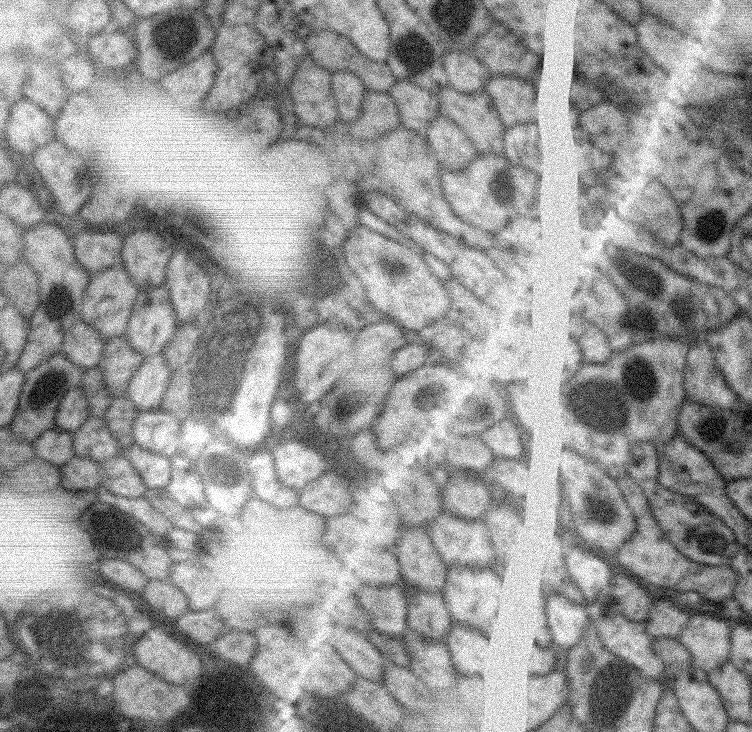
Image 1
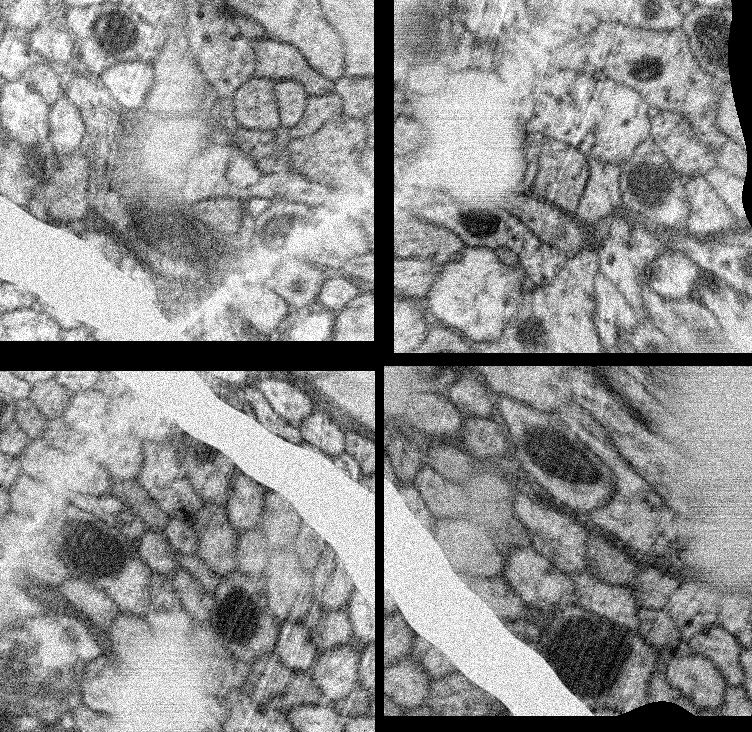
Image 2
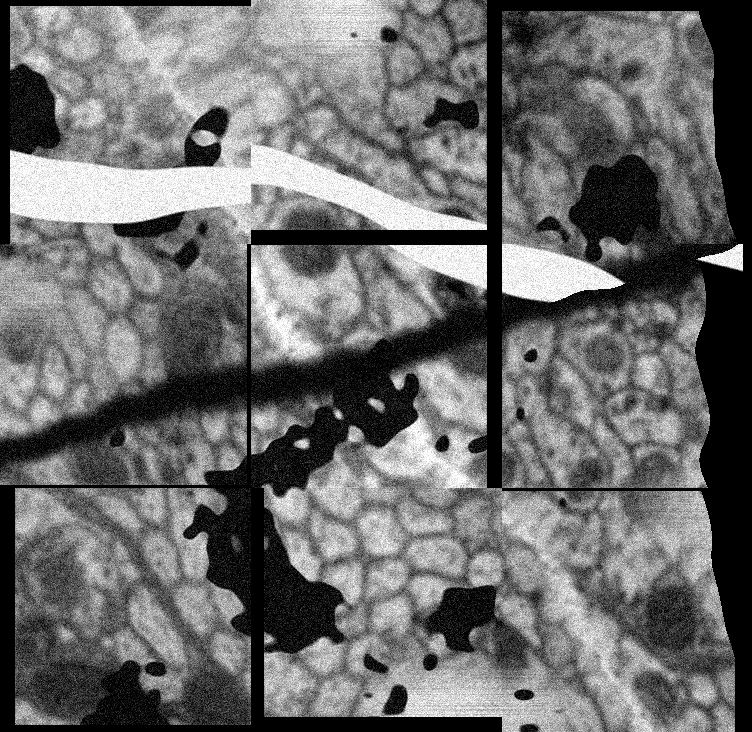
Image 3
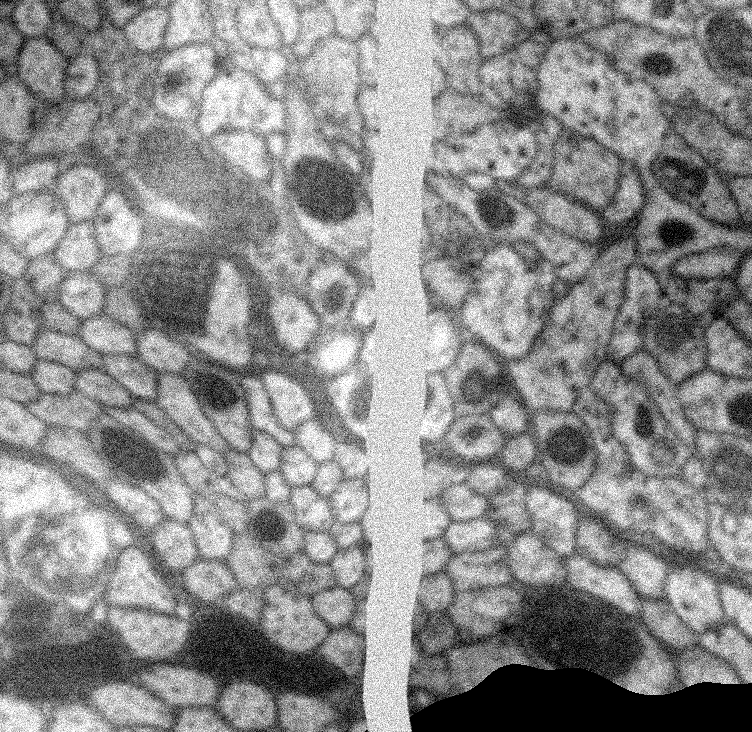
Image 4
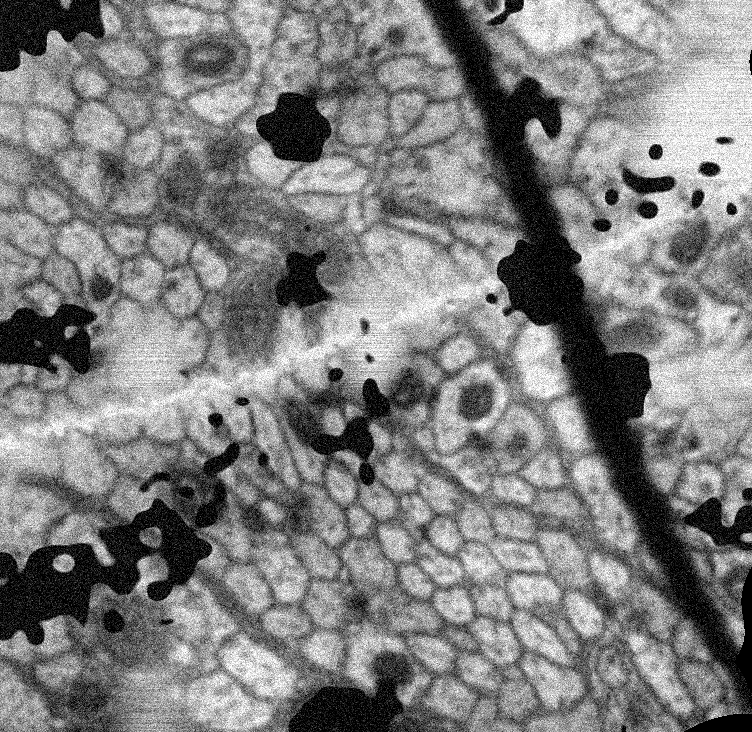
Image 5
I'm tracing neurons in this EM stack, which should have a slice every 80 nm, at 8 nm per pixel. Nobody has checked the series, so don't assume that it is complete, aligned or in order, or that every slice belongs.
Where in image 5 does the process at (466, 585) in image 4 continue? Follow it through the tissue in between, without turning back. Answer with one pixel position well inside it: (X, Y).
(536, 636)

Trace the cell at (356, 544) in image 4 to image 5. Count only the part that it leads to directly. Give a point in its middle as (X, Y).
(445, 570)

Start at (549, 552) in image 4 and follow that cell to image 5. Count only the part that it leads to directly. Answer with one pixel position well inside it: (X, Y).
(588, 617)

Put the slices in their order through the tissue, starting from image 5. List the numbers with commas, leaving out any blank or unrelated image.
5, 1, 3, 2, 4

